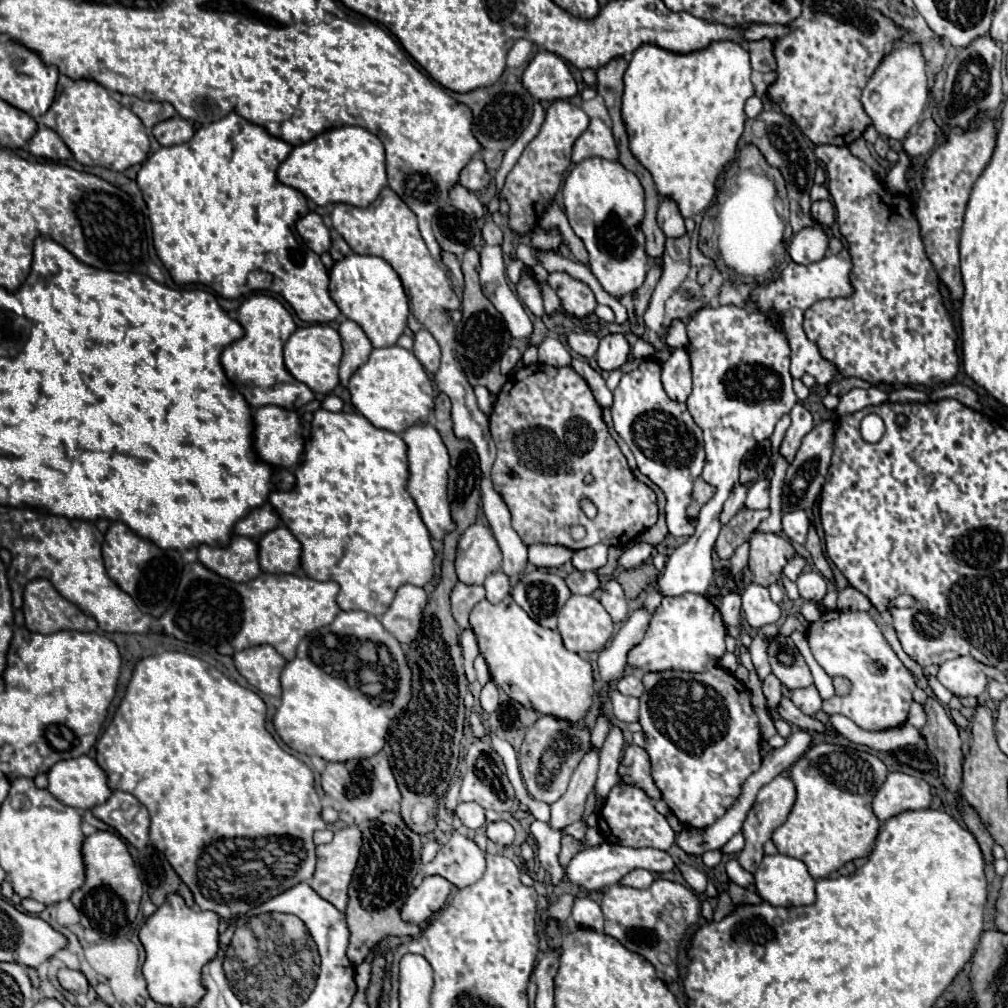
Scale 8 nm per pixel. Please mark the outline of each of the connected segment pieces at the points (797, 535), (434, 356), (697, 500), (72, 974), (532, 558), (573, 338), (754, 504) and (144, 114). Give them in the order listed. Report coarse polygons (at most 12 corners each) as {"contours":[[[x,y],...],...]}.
{"contours":[[[806,511],[784,515],[788,539],[802,545],[810,529]],[[426,331],[414,335],[414,355],[428,373],[440,367],[440,347]],[[702,477],[694,481],[694,499],[688,517],[696,519],[714,495],[714,487]],[[64,967],[58,981],[70,993],[86,993],[88,981],[80,971]],[[530,545],[528,561],[538,569],[568,563],[562,545]],[[590,331],[568,333],[570,349],[586,359],[600,339]],[[758,479],[748,485],[746,507],[768,509],[770,481]],[[122,95],[120,103],[152,129],[176,115],[170,103]]]}

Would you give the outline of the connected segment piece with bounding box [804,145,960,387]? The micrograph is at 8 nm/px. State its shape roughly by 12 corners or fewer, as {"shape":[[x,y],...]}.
{"shape":[[816,145],[854,295],[804,331],[844,377],[930,387],[960,367],[910,199]]}

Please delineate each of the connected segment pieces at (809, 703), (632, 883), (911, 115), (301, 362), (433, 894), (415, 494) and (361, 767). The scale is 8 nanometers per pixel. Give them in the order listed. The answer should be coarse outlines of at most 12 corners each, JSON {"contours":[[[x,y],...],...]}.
{"contours":[[[816,687],[796,689],[790,699],[802,713],[822,711]],[[634,869],[618,885],[646,889],[652,885],[652,873]],[[922,47],[886,53],[862,93],[876,131],[898,141],[928,101]],[[306,325],[284,345],[286,369],[314,393],[338,385],[342,341]],[[424,877],[402,907],[406,923],[422,923],[446,903],[452,885]],[[432,425],[402,433],[408,493],[436,541],[450,517],[448,451]],[[382,755],[328,763],[322,789],[346,825],[402,799]]]}

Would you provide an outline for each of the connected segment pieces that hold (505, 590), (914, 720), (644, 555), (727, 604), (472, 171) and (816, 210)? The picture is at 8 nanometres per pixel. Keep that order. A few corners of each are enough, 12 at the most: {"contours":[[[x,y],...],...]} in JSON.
{"contours":[[[498,571],[484,583],[486,601],[500,603],[510,593],[508,577]],[[912,703],[908,723],[916,729],[924,727],[924,707]],[[636,543],[620,555],[622,567],[638,567],[650,559],[654,545]],[[740,591],[723,595],[720,613],[726,625],[742,621]],[[478,155],[460,173],[472,193],[488,187],[490,177]],[[814,201],[812,217],[820,225],[834,223],[830,201]]]}

